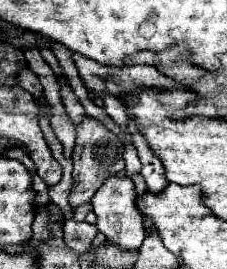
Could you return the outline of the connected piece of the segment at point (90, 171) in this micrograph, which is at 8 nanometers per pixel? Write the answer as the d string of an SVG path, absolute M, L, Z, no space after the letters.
M84 115L82 121L76 123L76 145L74 145L74 153L72 153L72 163L74 163L72 179L74 179L74 185L72 185L70 195L68 195L68 203L70 203L72 209L78 209L80 205L90 203L92 195L104 183L106 177L112 177L116 173L124 171L124 161L116 159L118 155L110 155L106 149L102 149L102 139L104 137L106 137L106 127L100 123L100 119Z

